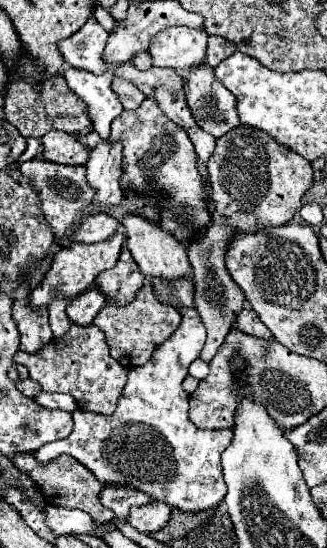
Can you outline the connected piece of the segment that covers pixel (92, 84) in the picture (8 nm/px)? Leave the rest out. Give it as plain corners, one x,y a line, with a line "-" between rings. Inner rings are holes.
65,66
63,76
69,88
79,94
83,102
87,102
93,130
101,138
109,138
109,126
113,118
123,112
119,98
111,90
111,70
103,74
91,74
89,70
75,70
75,66

